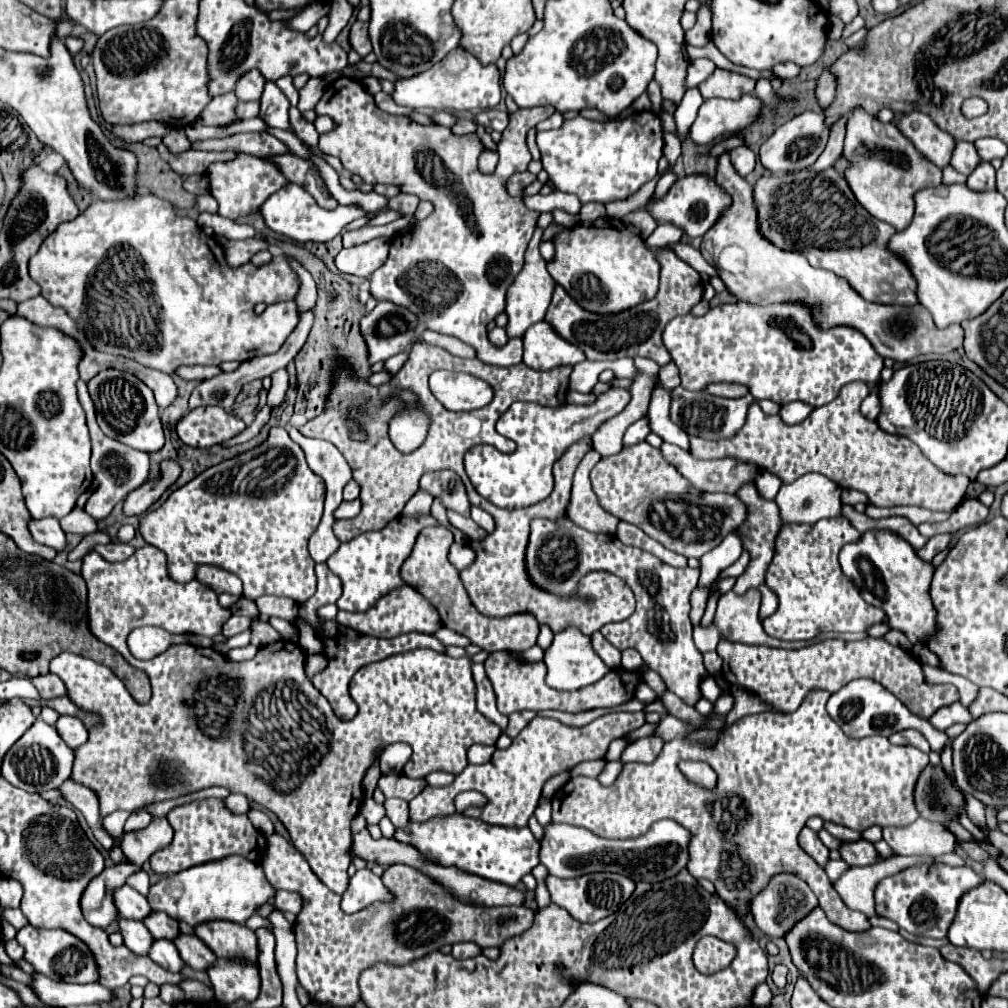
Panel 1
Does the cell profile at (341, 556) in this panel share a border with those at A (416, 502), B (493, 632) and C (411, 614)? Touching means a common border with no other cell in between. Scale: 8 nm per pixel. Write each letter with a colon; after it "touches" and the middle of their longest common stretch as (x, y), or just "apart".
A: touches (414, 517)
B: touches (412, 550)
C: touches (374, 604)

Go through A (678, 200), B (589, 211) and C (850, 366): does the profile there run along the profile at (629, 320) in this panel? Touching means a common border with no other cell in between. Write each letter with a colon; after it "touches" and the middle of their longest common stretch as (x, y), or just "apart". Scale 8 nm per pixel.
A: apart
B: apart
C: touches (663, 331)

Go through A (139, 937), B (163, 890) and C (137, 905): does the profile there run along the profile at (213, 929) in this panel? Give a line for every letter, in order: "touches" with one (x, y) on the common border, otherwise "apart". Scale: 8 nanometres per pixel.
A: apart
B: touches (221, 920)
C: apart

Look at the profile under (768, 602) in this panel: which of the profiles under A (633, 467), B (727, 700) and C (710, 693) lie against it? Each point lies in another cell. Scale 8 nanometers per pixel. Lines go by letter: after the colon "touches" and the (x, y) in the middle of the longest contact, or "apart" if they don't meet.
A: touches (745, 508)
B: apart
C: apart

